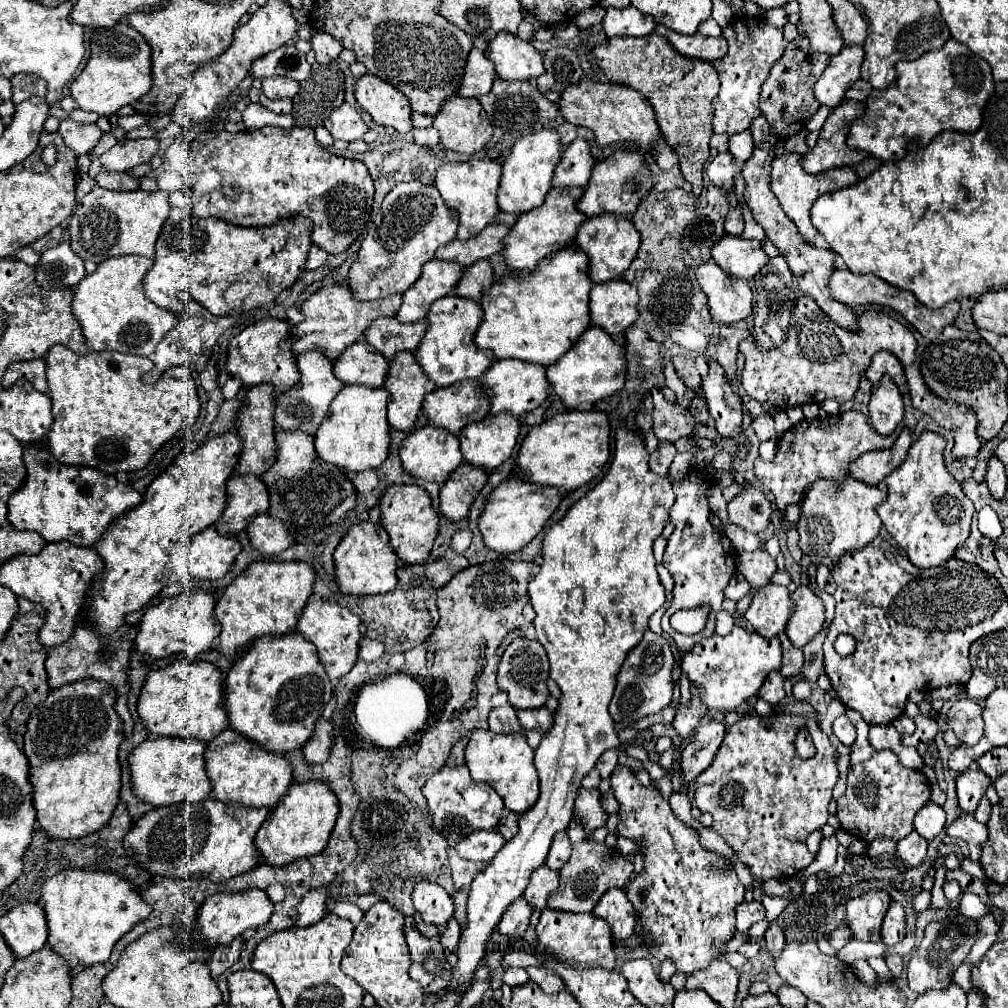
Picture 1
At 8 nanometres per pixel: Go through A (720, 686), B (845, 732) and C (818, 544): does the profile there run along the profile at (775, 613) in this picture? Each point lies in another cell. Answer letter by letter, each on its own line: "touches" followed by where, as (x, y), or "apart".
A: touches (764, 636)
B: apart
C: apart

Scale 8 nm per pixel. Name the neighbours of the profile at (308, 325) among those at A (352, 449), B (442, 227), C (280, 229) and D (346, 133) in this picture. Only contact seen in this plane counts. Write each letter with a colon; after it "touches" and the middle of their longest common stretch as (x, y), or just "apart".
A: apart
B: touches (369, 300)
C: apart
D: apart

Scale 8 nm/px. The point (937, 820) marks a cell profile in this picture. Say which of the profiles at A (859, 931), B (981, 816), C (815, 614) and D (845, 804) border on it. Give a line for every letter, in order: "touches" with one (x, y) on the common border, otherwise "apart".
A: apart
B: apart
C: apart
D: touches (916, 814)

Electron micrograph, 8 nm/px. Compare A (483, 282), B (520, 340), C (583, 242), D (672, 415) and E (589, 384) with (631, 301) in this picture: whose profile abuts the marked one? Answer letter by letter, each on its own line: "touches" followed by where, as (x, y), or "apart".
A: apart
B: touches (588, 304)
C: touches (608, 280)
D: apart
E: touches (602, 329)

